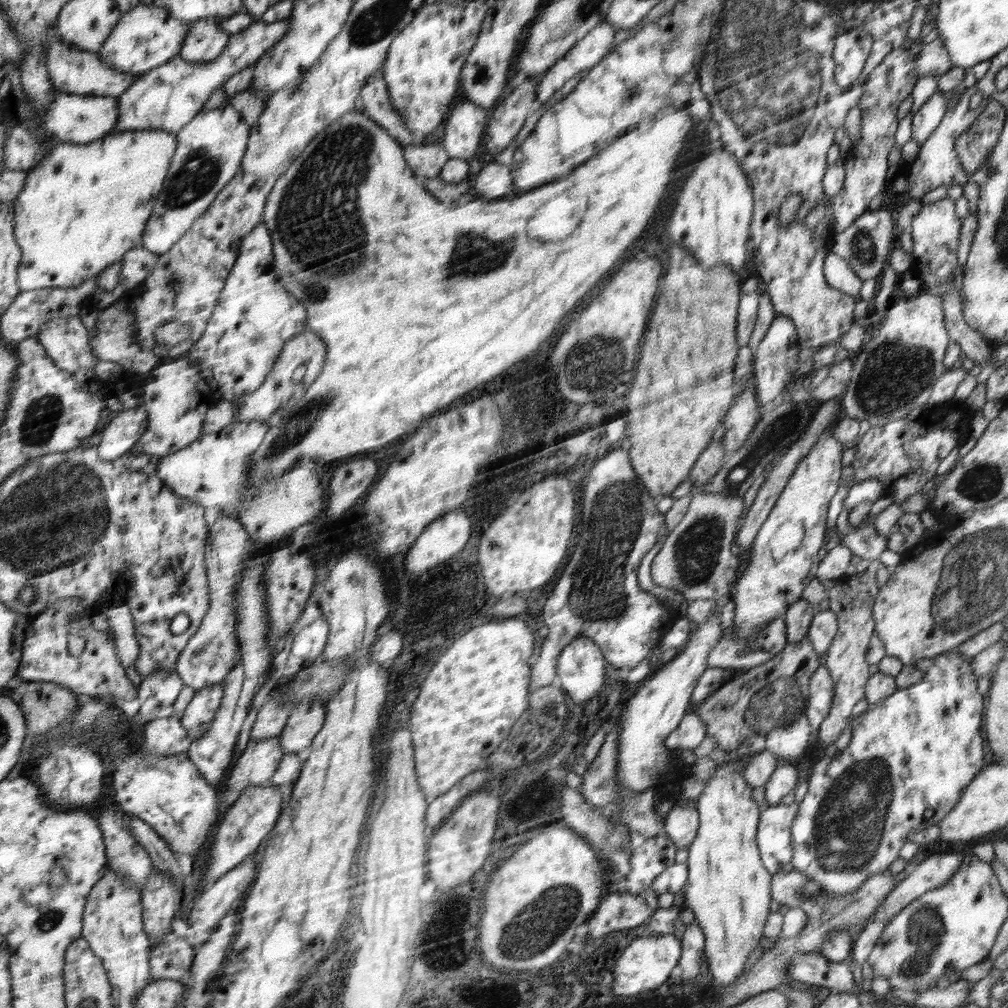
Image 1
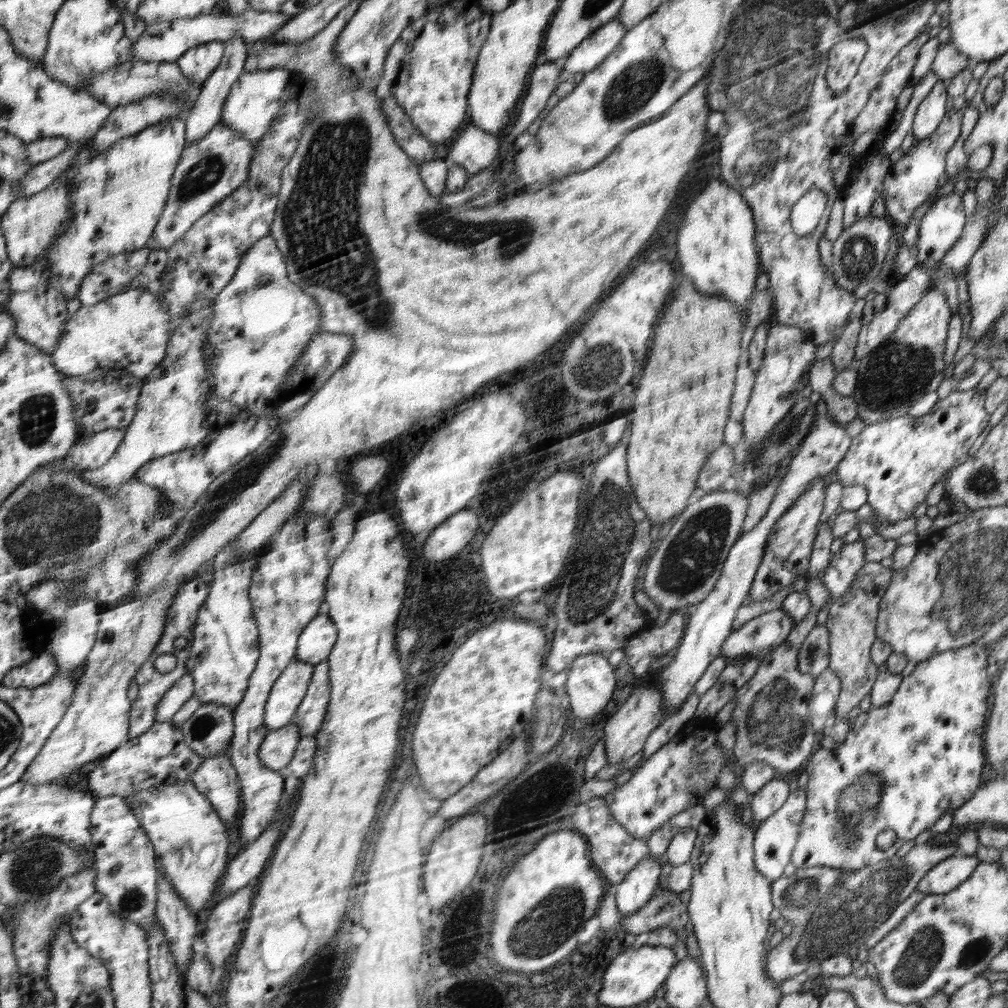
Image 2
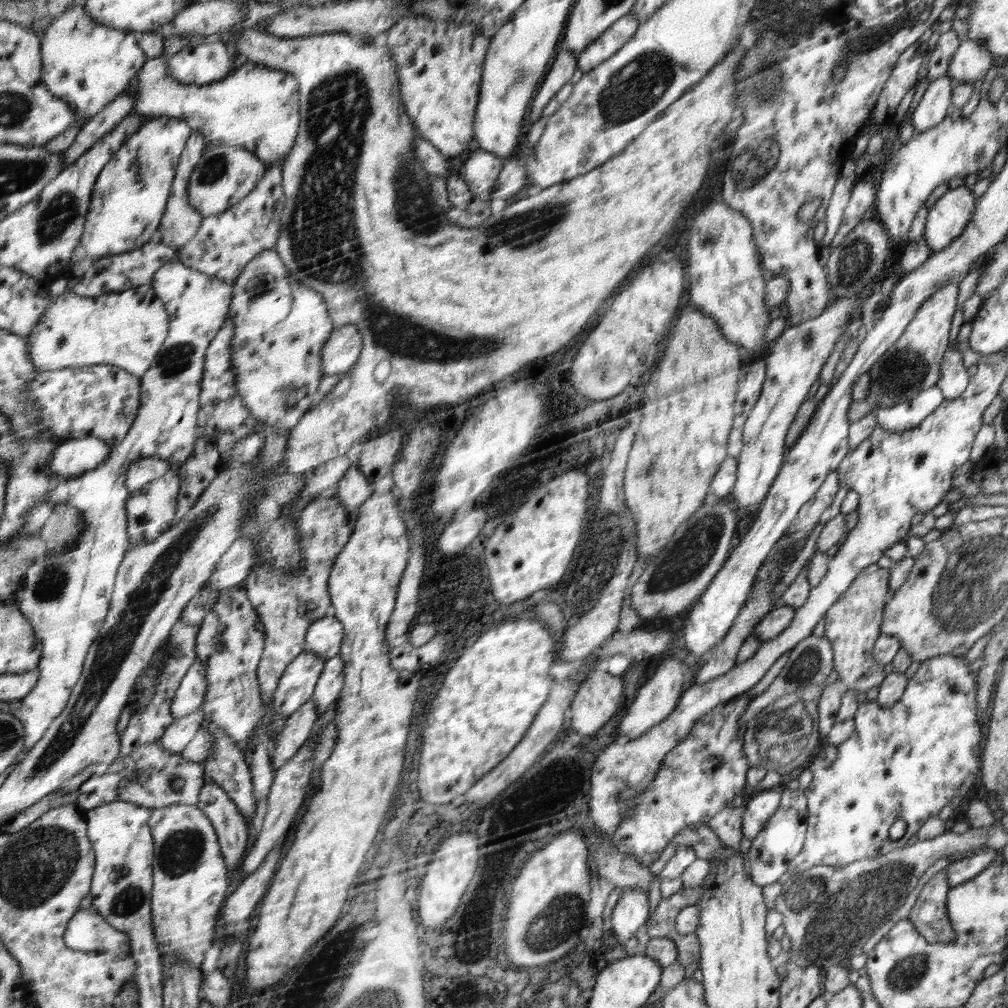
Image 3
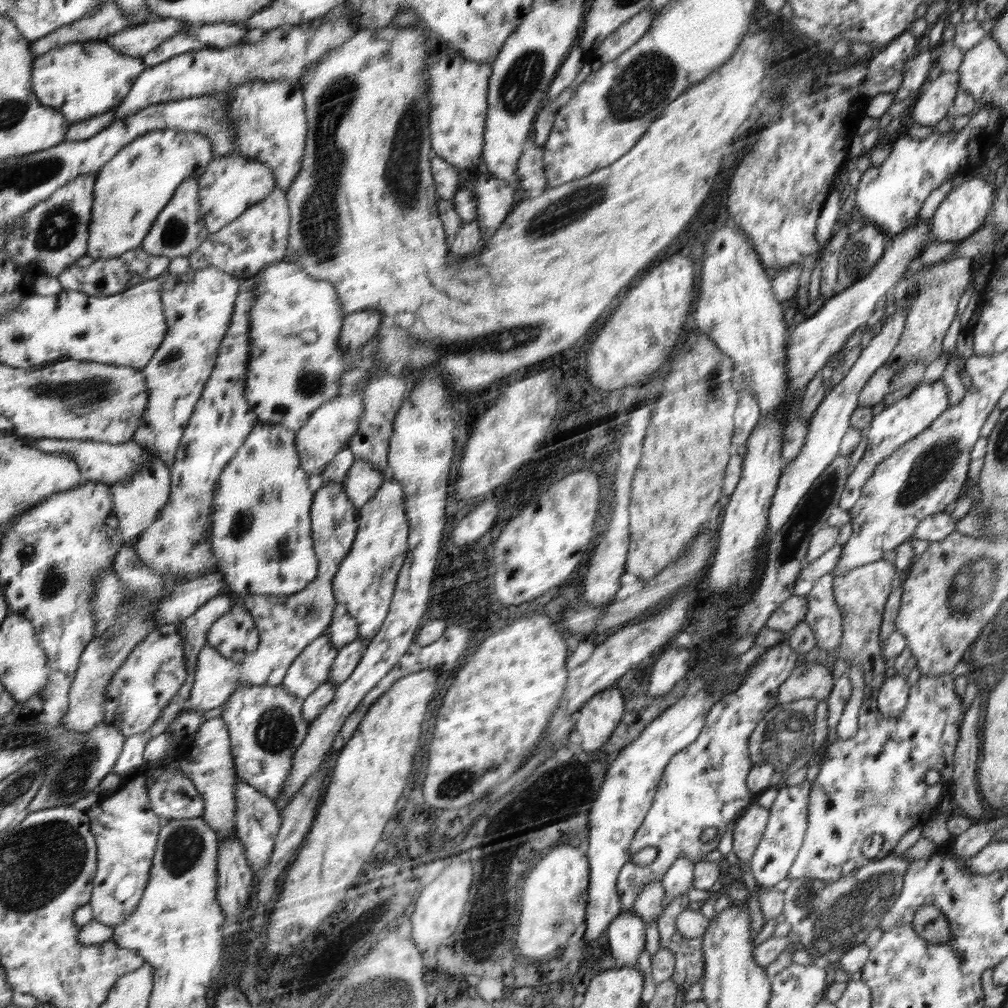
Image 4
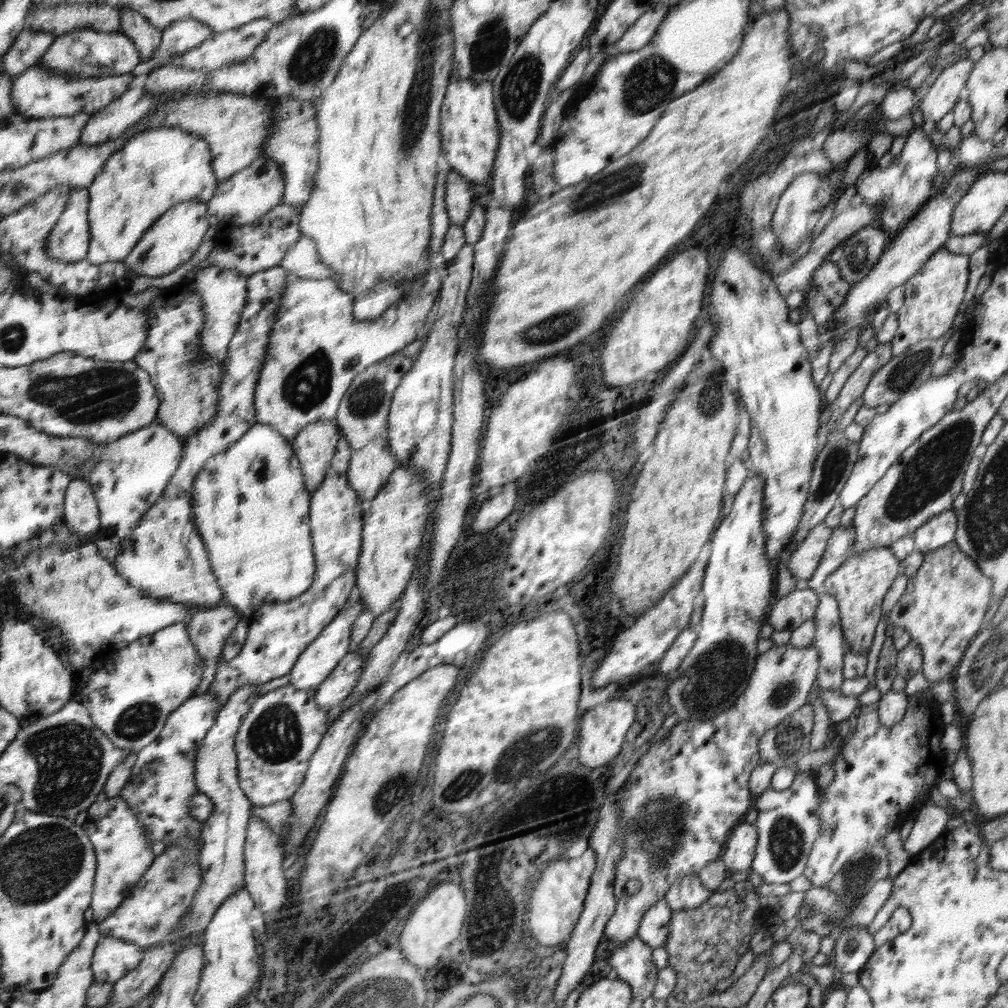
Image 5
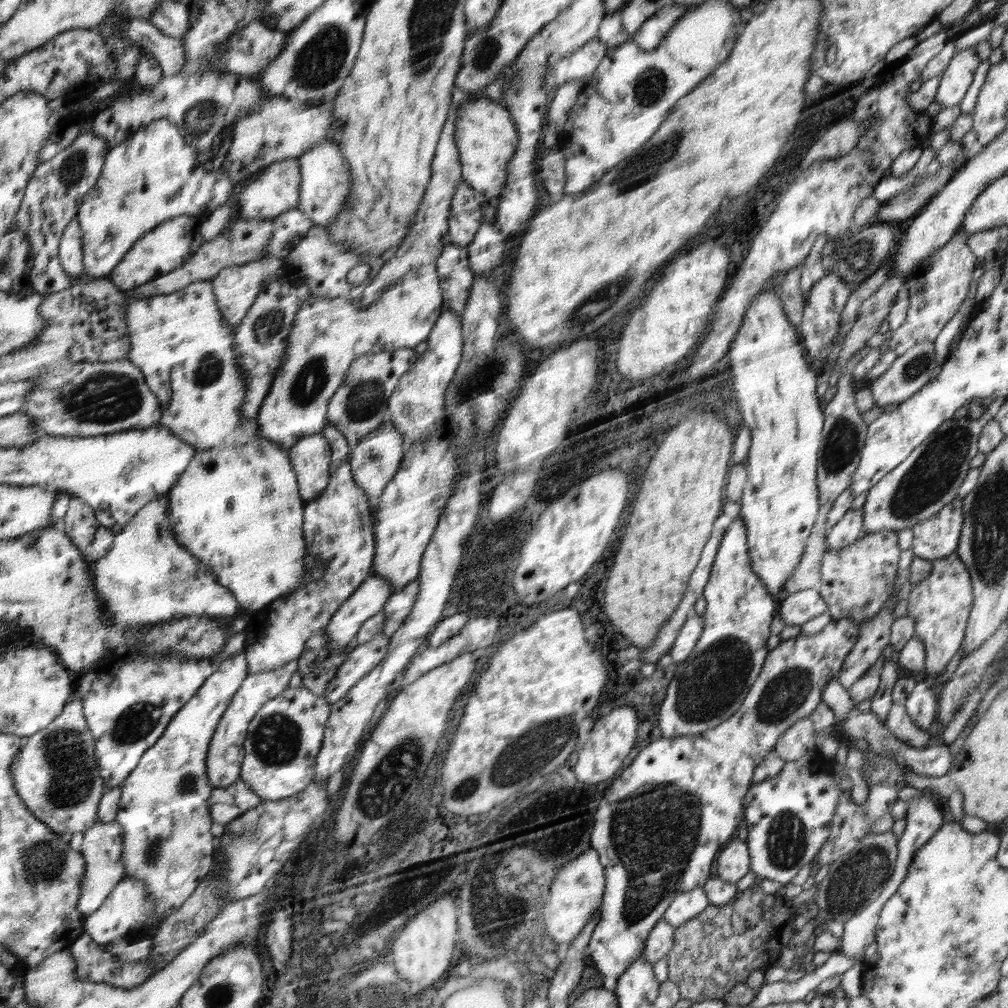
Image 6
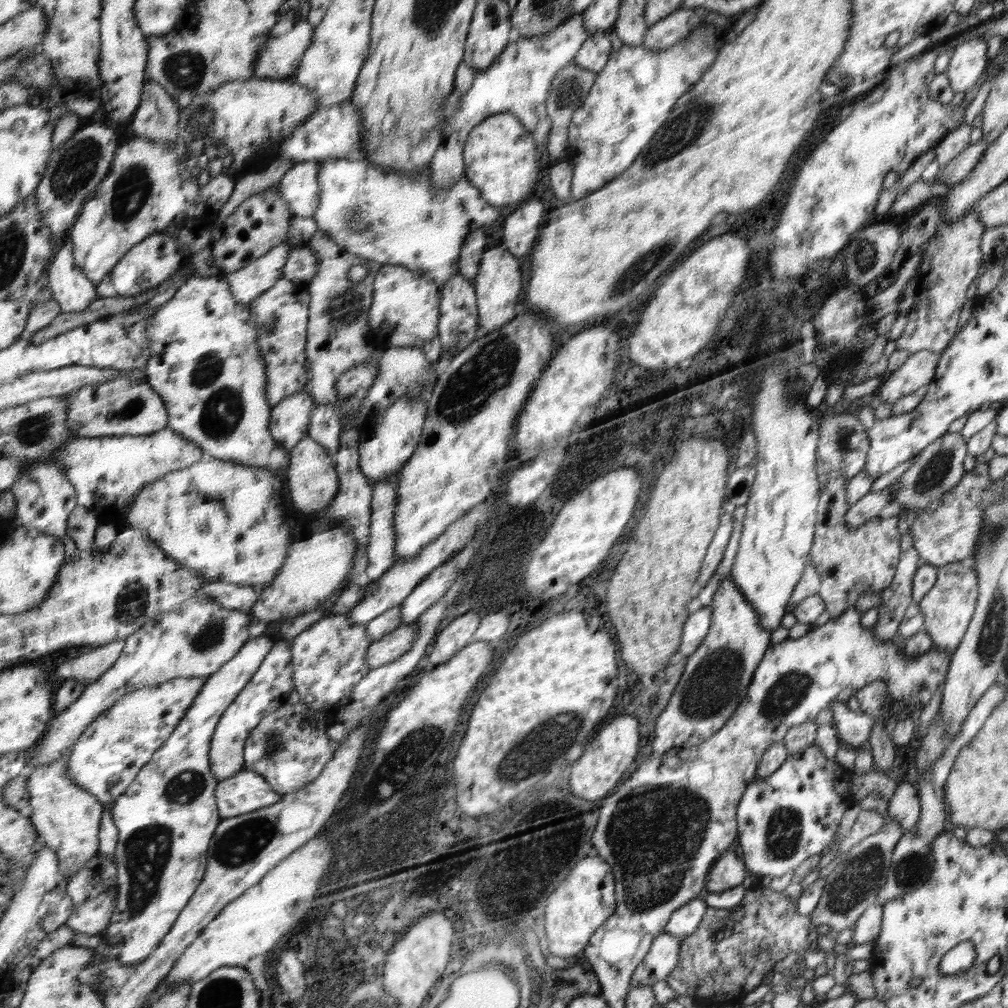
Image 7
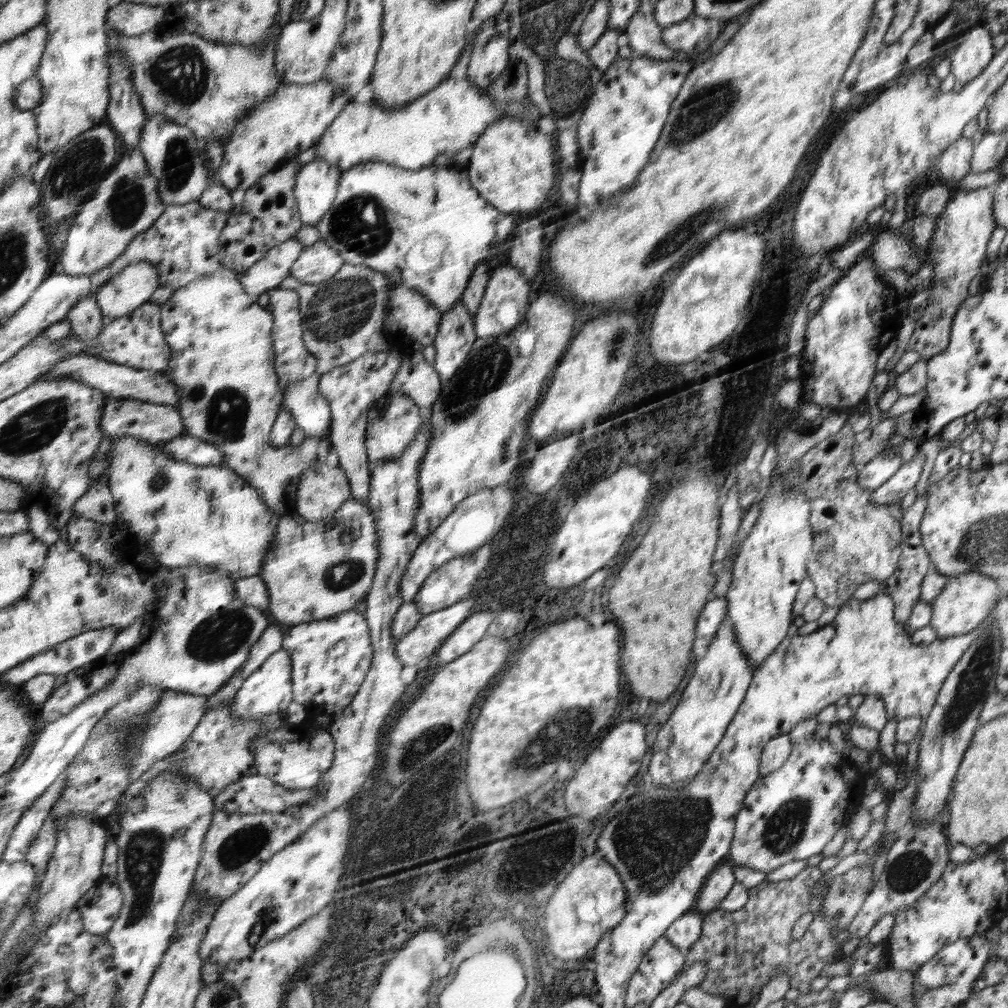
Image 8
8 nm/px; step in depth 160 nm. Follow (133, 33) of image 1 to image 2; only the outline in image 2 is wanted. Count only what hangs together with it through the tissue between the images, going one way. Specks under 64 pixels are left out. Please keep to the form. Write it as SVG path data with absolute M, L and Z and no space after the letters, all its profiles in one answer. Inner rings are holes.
M248 9L238 16L225 14L225 11L217 11L207 15L198 15L191 19L164 20L147 26L147 30L138 40L132 41L132 59L144 62L174 63L184 54L201 44L211 41L232 40L235 36L241 36L245 42L260 41L280 30L292 15L285 15L280 11L260 12Z

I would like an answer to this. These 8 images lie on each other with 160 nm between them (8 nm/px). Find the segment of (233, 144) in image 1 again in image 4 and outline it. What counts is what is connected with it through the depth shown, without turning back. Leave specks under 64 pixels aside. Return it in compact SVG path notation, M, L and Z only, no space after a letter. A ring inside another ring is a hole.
M235 152L232 156L214 156L198 179L198 197L205 227L214 233L227 227L248 208L262 202L275 188L275 176L267 164Z

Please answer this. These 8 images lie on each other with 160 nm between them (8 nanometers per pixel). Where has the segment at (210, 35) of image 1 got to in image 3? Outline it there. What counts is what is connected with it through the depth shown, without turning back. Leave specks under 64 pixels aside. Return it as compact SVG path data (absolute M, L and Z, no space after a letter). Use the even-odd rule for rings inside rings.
M219 41L200 42L184 48L167 60L168 71L181 84L204 84L220 82L233 72L233 59L229 50Z

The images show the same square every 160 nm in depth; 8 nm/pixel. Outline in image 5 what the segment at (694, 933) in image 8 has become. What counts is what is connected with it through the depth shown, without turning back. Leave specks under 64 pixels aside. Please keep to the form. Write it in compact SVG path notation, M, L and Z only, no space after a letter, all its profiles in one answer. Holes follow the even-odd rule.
M689 875L680 877L665 896L666 903L671 911L694 909L706 902L714 892L706 889L699 877Z

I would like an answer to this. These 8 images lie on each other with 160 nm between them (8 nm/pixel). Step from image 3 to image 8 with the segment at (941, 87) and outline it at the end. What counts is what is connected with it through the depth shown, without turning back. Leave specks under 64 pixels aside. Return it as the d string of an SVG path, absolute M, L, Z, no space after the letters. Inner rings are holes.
M973 26L966 34L966 41L954 48L951 73L962 85L976 78L994 59L996 52L992 38L987 28Z

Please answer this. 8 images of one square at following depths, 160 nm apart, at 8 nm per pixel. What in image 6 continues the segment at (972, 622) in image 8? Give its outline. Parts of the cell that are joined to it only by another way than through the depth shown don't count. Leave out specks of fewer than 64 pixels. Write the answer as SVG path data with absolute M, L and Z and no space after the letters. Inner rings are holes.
M957 552L931 562L931 573L913 584L907 605L907 614L915 620L915 635L925 646L924 668L928 674L941 673L950 659L959 654L973 605L971 576Z

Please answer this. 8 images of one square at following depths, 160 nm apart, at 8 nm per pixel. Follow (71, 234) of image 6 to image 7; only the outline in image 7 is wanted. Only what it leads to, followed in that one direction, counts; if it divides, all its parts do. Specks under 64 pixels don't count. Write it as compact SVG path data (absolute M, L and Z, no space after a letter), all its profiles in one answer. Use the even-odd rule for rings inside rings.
M66 236L61 245L56 249L49 266L50 282L47 287L52 290L53 299L59 304L60 310L64 312L82 312L90 303L98 298L96 283L88 280L82 268L75 264L74 251L71 240Z

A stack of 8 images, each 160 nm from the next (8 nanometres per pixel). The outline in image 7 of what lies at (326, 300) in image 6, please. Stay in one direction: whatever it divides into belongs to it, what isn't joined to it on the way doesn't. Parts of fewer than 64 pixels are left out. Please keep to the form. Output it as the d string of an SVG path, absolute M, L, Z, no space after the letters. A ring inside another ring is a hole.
M401 264L380 266L378 274L375 276L374 302L371 304L370 318L368 323L369 332L374 332L376 328L392 328L388 330L389 345L396 348L413 346L421 348L425 343L429 343L436 338L439 330L439 320L442 318L442 310L439 303L442 302L442 292L440 285L436 284L429 273L422 270L408 270ZM308 384L304 385L304 390L284 398L271 409L271 435L286 452L292 451L300 440L307 438L311 430L316 404L306 386Z

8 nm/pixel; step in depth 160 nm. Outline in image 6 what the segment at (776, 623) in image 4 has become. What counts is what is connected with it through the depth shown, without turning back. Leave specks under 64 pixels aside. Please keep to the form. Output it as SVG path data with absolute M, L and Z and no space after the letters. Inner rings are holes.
M818 586L782 596L780 616L785 626L802 626L824 612L827 612L827 604Z

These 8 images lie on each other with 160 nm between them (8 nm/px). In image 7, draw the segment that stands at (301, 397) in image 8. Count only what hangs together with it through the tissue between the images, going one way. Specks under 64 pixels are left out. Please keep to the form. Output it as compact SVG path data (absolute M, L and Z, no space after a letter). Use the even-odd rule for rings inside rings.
M316 404L309 437L318 441L334 457L338 452L339 438L342 434L342 420L339 412L334 412L332 406Z

